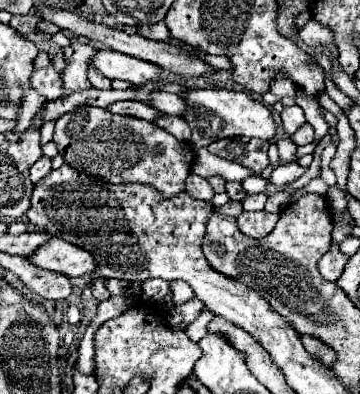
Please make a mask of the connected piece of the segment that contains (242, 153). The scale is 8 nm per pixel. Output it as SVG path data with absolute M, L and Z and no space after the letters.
M222 138L208 146L208 150L220 158L238 162L250 168L254 174L260 174L268 166L268 146L262 140L242 138Z

